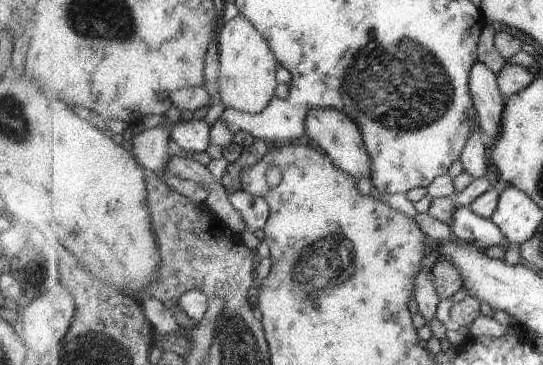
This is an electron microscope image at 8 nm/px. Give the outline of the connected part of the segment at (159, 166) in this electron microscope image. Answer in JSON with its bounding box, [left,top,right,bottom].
[130,123,173,173]

